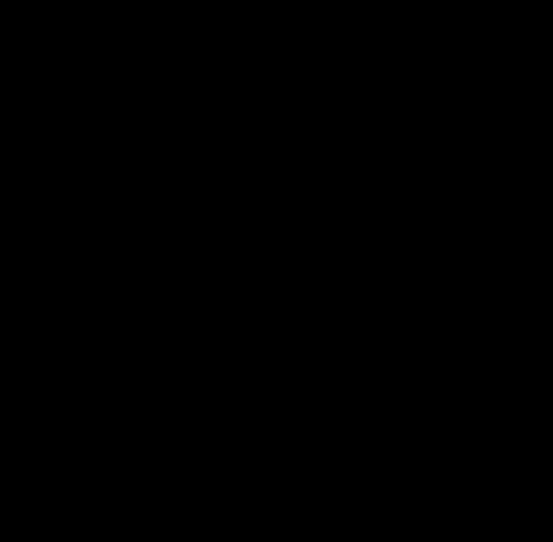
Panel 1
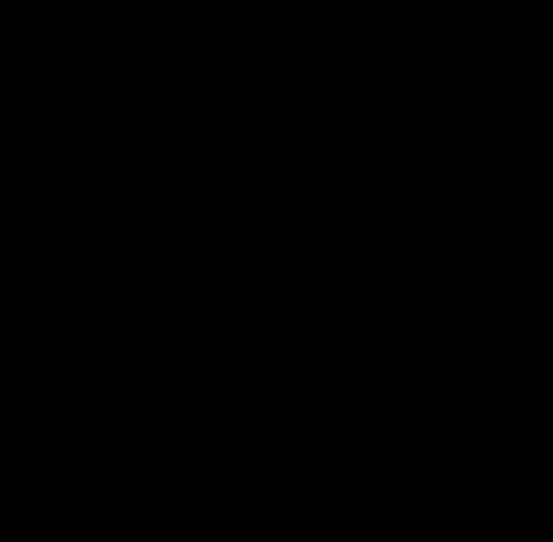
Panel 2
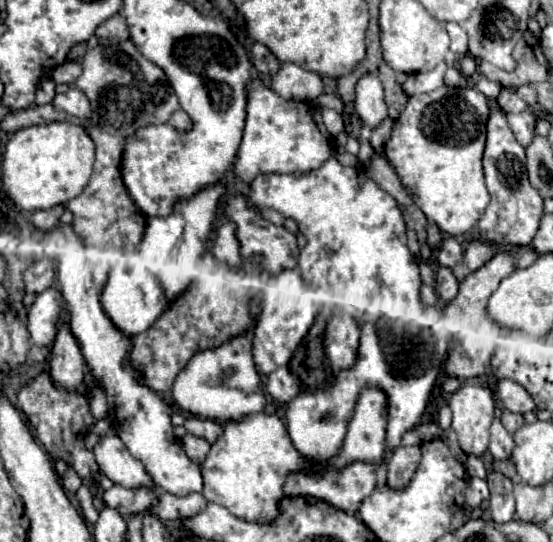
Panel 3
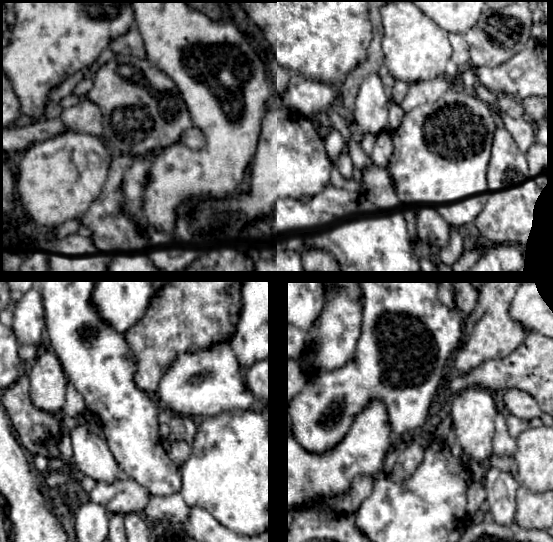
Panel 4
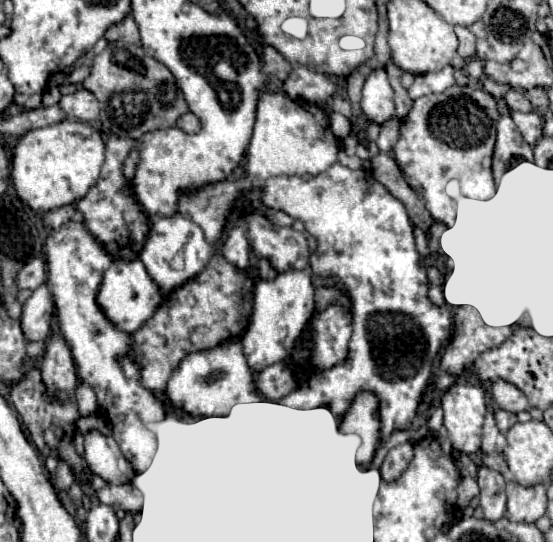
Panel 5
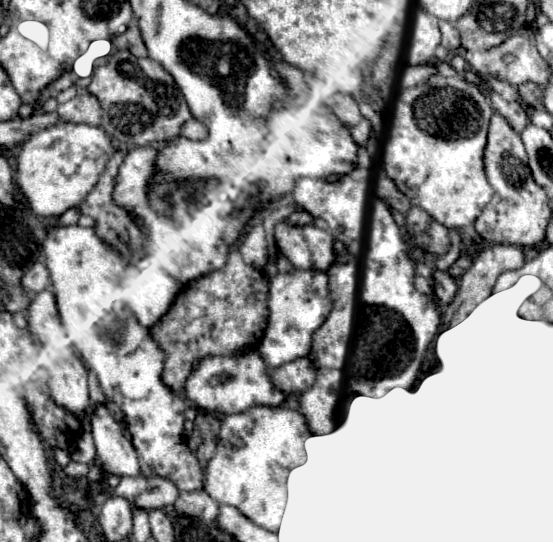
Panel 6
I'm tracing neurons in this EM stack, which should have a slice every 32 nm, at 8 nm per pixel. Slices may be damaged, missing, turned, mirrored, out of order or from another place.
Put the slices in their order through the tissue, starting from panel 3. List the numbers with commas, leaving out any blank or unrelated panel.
3, 5, 4, 6

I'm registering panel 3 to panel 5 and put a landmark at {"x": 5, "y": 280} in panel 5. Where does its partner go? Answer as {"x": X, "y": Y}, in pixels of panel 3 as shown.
{"x": 13, "y": 281}

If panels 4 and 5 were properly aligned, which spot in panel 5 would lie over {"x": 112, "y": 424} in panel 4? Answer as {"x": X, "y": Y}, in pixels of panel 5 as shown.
{"x": 122, "y": 423}

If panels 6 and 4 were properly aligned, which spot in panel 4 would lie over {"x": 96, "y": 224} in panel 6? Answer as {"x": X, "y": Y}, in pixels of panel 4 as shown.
{"x": 98, "y": 235}

